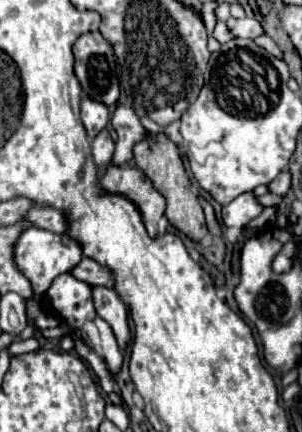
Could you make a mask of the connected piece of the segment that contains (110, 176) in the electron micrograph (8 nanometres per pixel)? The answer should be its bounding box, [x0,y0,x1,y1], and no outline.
[100,166,166,236]

